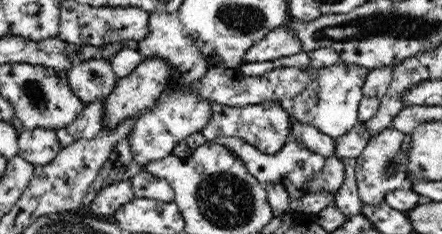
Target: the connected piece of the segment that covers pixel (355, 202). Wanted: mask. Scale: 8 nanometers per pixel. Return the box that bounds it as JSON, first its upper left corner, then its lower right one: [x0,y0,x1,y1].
[333,158,363,217]

